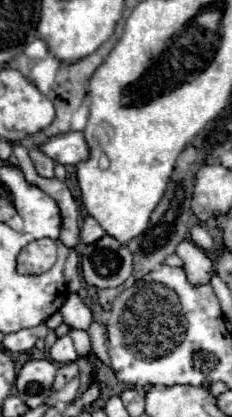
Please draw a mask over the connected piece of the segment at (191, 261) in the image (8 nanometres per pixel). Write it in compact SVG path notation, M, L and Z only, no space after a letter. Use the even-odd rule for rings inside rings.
M182 242L176 248L176 254L184 260L184 270L190 276L192 284L206 284L210 282L210 272L212 268L212 260L208 258L208 254L198 248L192 242Z

